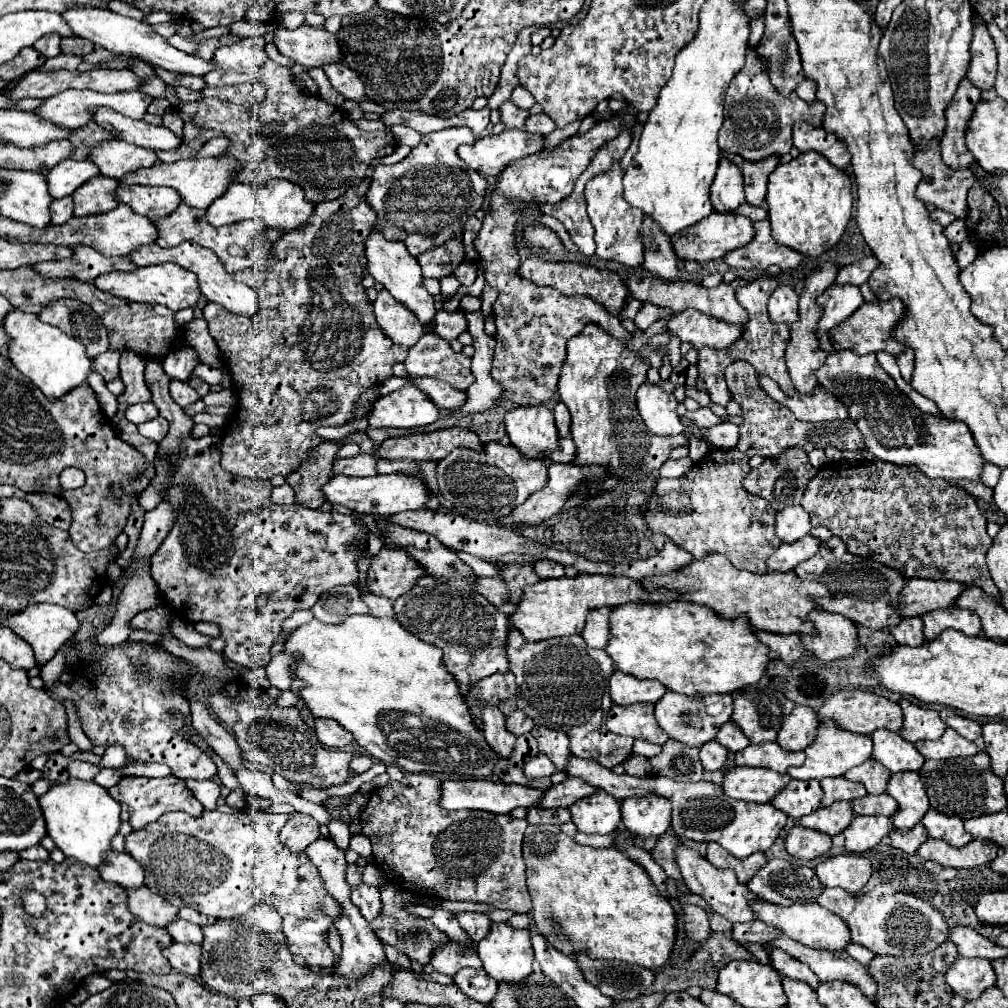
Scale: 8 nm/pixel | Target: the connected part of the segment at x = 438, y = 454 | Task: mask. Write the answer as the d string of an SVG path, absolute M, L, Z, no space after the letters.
M447 428L447 430L435 430L435 432L415 432L407 436L395 436L387 438L379 450L375 452L377 458L385 460L443 460L447 454L451 454L453 448L465 446L471 450L483 450L481 440L475 432L461 430L461 428Z

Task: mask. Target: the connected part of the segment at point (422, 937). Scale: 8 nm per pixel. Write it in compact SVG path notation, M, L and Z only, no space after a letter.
M383 886L381 890L381 902L383 902L383 912L379 918L375 918L371 922L371 928L375 932L375 936L383 942L383 944L391 944L395 946L399 952L403 952L405 956L409 956L411 960L417 960L419 964L427 964L431 960L431 954L435 950L435 946L439 942L445 942L447 936L443 932L439 932L435 926L429 924L429 920L421 920L415 916L409 916L401 904L403 902L411 902L413 894L405 892L405 890L397 890L395 886Z

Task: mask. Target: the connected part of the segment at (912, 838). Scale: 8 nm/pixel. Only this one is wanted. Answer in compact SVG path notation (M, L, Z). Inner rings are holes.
M917 824L915 828L911 828L911 832L891 830L889 838L891 838L893 848L899 848L899 850L903 850L907 854L915 854L919 844L923 844L923 840L927 840L927 830L923 828L923 824Z

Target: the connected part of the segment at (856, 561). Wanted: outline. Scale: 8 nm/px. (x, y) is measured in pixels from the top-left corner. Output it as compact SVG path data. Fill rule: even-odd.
M835 536L825 540L819 546L819 552L811 560L805 560L803 564L795 566L795 574L801 580L815 580L815 582L825 584L831 596L815 598L815 604L819 604L819 608L823 610L847 616L855 624L881 630L887 626L895 626L901 620L897 612L897 600L901 594L901 588L905 586L905 576L901 576L893 568L875 564L867 558L853 556L851 552L847 552L845 544L837 540Z

